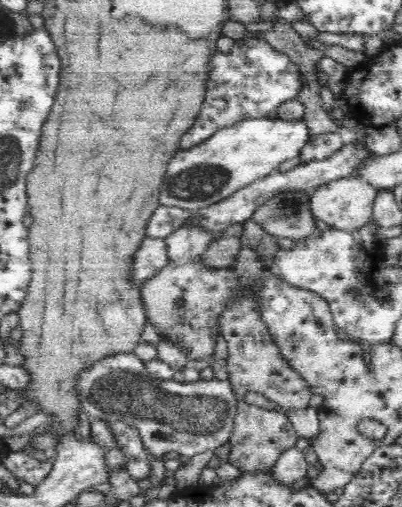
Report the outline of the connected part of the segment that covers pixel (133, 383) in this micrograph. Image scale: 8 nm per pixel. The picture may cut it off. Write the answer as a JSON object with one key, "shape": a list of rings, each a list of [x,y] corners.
{"shape":[[[135,354],[110,355],[94,364],[78,380],[81,406],[92,418],[126,422],[141,434],[143,448],[165,461],[166,452],[177,452],[182,459],[216,450],[226,444],[234,430],[237,396],[229,379],[199,379],[192,382],[154,379],[145,362]]]}

